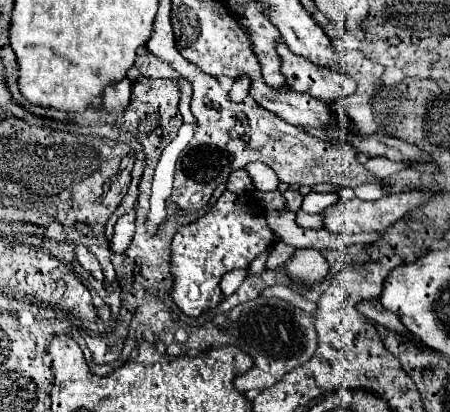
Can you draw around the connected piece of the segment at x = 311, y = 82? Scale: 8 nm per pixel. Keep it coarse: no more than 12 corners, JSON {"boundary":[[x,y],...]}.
{"boundary":[[283,39],[275,49],[289,89],[327,103],[351,95],[347,73],[319,69]]}

